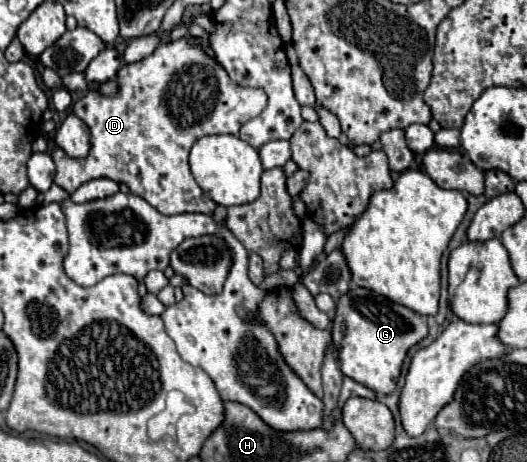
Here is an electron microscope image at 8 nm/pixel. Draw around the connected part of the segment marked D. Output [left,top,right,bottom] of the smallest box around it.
[52,35,266,215]

